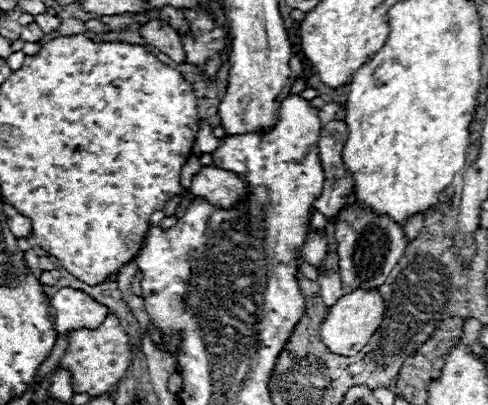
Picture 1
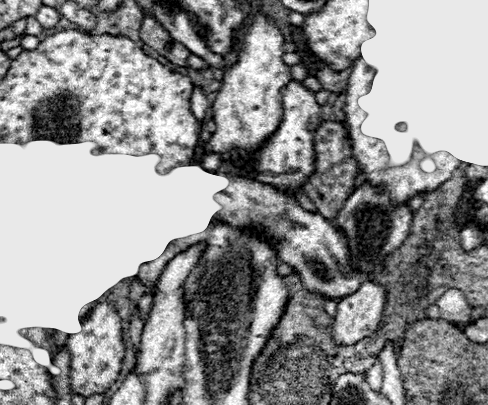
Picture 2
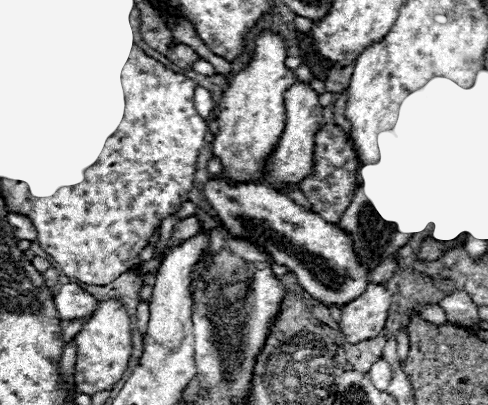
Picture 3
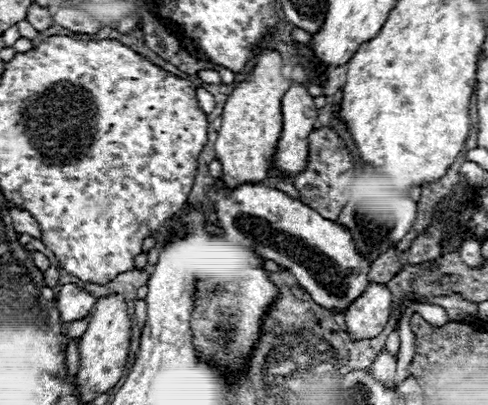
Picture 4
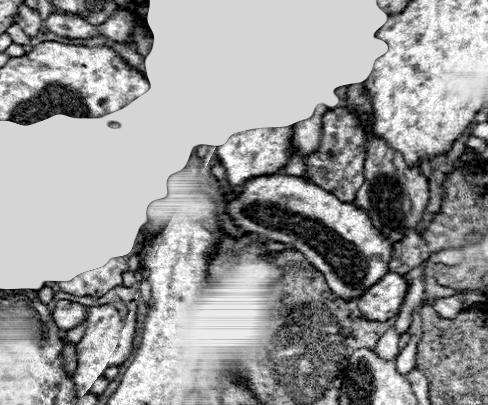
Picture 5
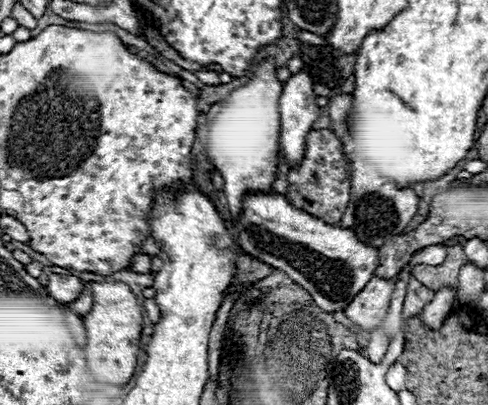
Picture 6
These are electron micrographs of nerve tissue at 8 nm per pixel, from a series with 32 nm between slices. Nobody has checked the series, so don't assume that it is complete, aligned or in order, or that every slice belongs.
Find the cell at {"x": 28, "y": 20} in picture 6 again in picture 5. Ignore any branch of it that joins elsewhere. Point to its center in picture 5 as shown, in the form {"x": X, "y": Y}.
{"x": 19, "y": 36}

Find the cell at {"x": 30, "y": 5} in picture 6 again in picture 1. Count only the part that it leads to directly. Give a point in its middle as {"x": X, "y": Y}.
{"x": 49, "y": 23}

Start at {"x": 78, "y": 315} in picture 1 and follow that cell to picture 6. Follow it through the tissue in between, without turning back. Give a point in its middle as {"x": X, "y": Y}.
{"x": 63, "y": 288}

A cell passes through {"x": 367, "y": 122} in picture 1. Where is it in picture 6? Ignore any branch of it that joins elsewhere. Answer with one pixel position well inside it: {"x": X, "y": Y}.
{"x": 419, "y": 84}

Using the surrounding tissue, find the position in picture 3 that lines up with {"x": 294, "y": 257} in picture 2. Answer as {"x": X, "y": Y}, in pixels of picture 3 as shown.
{"x": 294, "y": 259}

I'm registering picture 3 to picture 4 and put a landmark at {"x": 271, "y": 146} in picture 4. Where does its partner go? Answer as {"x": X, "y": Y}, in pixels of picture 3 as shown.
{"x": 274, "y": 147}

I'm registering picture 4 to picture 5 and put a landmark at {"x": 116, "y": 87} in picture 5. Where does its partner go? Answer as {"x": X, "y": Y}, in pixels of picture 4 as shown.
{"x": 127, "y": 77}

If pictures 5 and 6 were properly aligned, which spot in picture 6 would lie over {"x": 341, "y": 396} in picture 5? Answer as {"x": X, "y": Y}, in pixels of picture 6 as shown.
{"x": 330, "y": 395}

